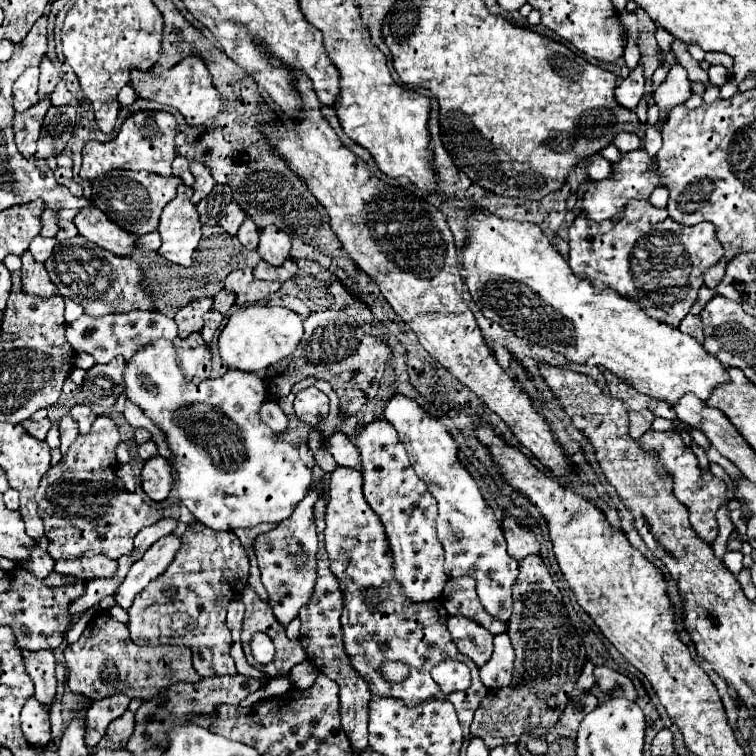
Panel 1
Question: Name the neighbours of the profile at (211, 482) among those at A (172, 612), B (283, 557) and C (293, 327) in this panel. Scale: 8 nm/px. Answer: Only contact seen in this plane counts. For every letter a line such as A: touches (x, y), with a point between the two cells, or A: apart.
A: touches (212, 528)
B: touches (295, 507)
C: touches (237, 368)

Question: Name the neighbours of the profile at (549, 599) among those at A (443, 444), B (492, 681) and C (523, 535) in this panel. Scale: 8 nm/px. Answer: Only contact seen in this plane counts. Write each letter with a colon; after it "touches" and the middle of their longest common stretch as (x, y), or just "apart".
A: touches (512, 591)
B: touches (514, 663)
C: touches (529, 554)

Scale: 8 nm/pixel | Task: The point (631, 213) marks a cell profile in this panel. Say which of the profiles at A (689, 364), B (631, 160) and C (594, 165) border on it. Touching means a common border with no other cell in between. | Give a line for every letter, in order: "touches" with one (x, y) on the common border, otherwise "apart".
A: touches (619, 294)
B: touches (595, 220)
C: apart

